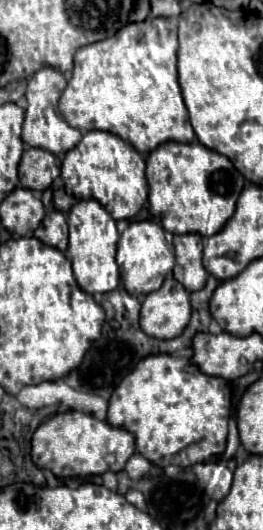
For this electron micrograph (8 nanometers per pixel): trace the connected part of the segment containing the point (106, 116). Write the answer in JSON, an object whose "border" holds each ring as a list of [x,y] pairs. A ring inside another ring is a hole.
{"border":[[[162,16],[132,22],[118,30],[116,36],[82,46],[74,56],[74,76],[60,96],[62,118],[78,130],[106,130],[132,144],[140,154],[152,152],[164,142],[194,142],[196,134],[188,122],[188,110],[182,100],[176,72],[178,38],[176,26]]]}

